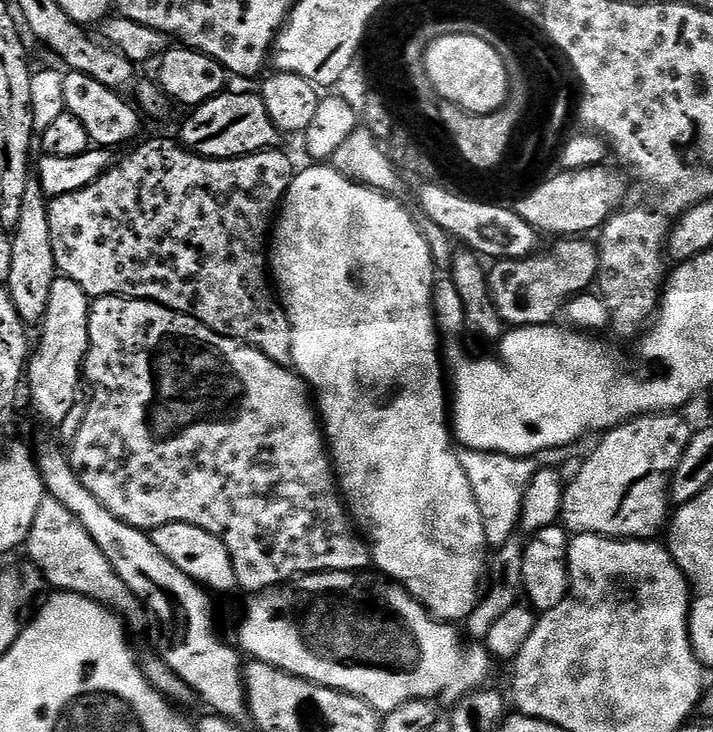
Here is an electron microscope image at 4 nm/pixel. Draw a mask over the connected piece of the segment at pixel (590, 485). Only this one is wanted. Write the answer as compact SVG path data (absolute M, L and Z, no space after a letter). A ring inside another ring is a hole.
M676 412L637 416L608 429L599 437L600 445L589 454L580 473L567 481L559 517L563 527L569 533L585 536L633 540L659 537L670 516L672 471L678 466L693 431L693 425L688 425Z

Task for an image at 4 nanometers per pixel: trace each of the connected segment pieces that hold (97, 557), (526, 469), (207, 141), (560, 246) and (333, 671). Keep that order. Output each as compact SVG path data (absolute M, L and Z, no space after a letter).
M45 495L24 543L31 565L43 574L47 585L54 590L76 593L111 609L121 615L127 627L134 631L144 630L151 625L151 617L144 604L118 577L106 556L95 545L86 528L66 510L57 499Z
M464 448L459 453L459 458L462 470L466 470L470 490L474 490L478 510L482 514L482 526L486 530L488 548L495 550L506 546L506 542L514 539L521 527L523 498L526 497L527 487L537 472L537 461L527 456L479 452L473 448Z
M225 90L220 95L210 98L206 103L195 105L189 112L192 113L185 118L184 125L180 128L179 143L195 156L204 156L208 160L233 160L239 156L272 150L279 145L276 143L282 140L281 133L276 131L272 120L266 114L266 106L258 94L252 93L251 96L248 92Z
M560 238L549 252L525 260L498 260L487 269L488 289L505 325L514 328L552 324L568 300L593 287L598 270L598 248L588 238Z
M317 572L315 574L305 574L299 578L293 579L291 582L285 582L275 588L265 588L263 592L253 595L251 597L252 600L248 604L248 609L244 612L244 617L240 620L240 629L236 632L236 640L235 643L238 645L239 651L243 653L245 657L251 658L253 661L262 663L262 664L269 664L270 666L274 666L275 668L280 668L284 672L289 672L292 676L300 676L304 680L310 680L314 684L321 684L322 686L326 686L327 688L336 688L339 692L349 692L351 696L357 696L358 698L362 698L365 702L368 703L372 708L376 709L377 712L381 714L387 714L392 712L398 706L402 706L406 702L410 702L411 700L432 700L433 698L437 698L436 696L444 695L446 699L452 700L451 702L459 701L461 696L468 695L469 692L477 691L485 685L489 683L488 675L492 672L492 664L494 665L493 657L488 655L487 647L483 643L480 642L472 642L469 643L469 648L464 645L465 637L462 635L460 637L460 632L455 623L452 622L445 622L443 620L437 620L435 616L432 615L431 612L428 611L427 608L424 607L420 601L415 600L406 589L401 588L399 584L395 582L383 582L384 584L376 584L373 588L364 588L364 584L360 581L361 577L359 575L350 573L350 572Z

